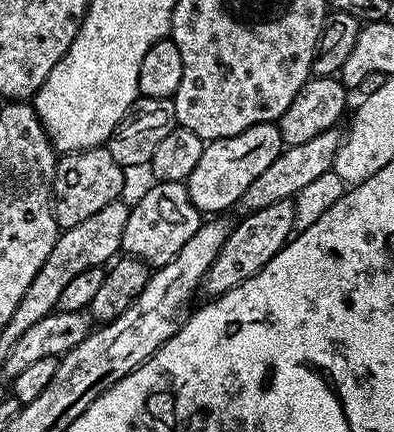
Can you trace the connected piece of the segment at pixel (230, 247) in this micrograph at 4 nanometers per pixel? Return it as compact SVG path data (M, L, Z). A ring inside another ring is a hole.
M292 199L274 201L274 205L266 205L266 209L247 212L244 220L229 233L220 247L220 252L212 259L208 272L202 275L202 287L212 297L225 295L230 289L242 285L258 272L287 245L296 227L296 207Z

